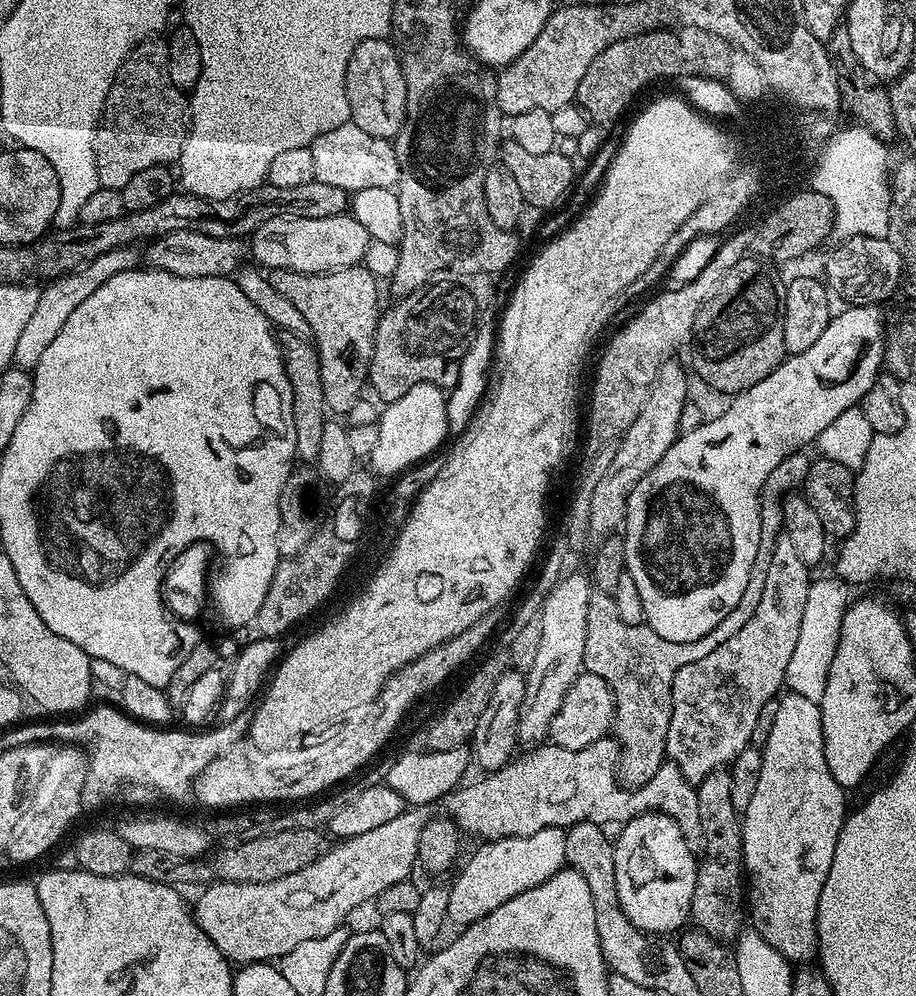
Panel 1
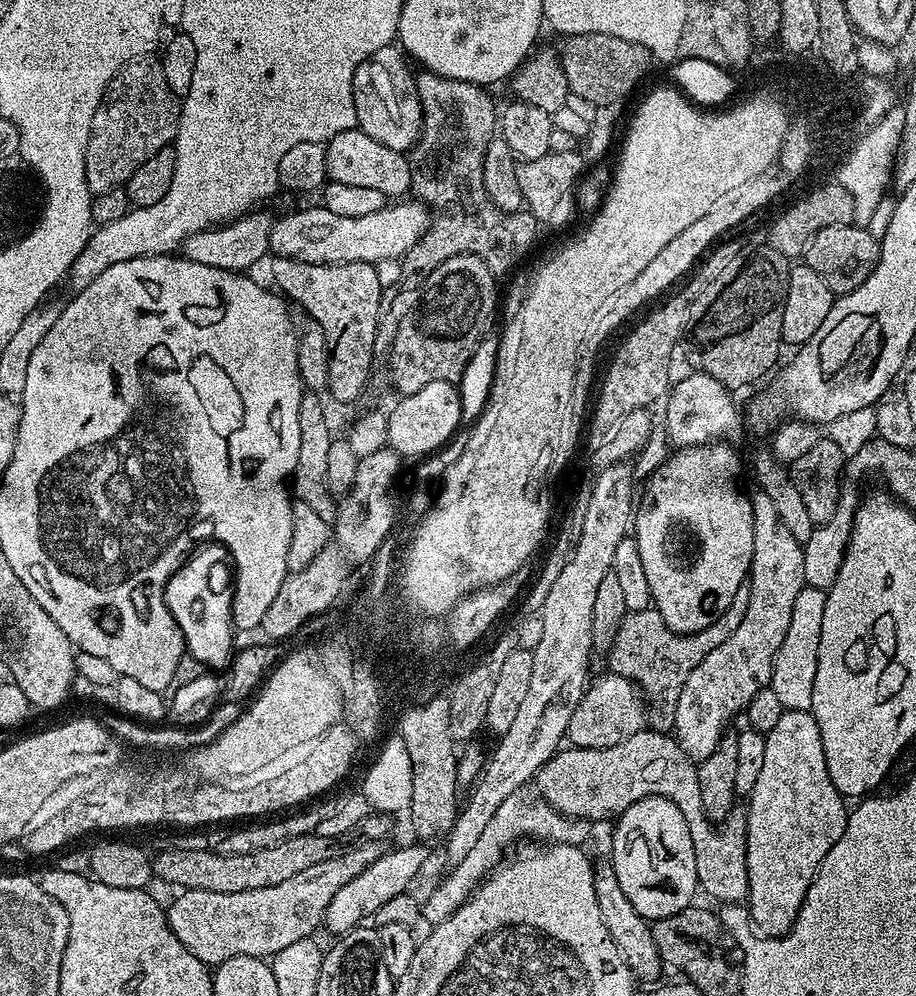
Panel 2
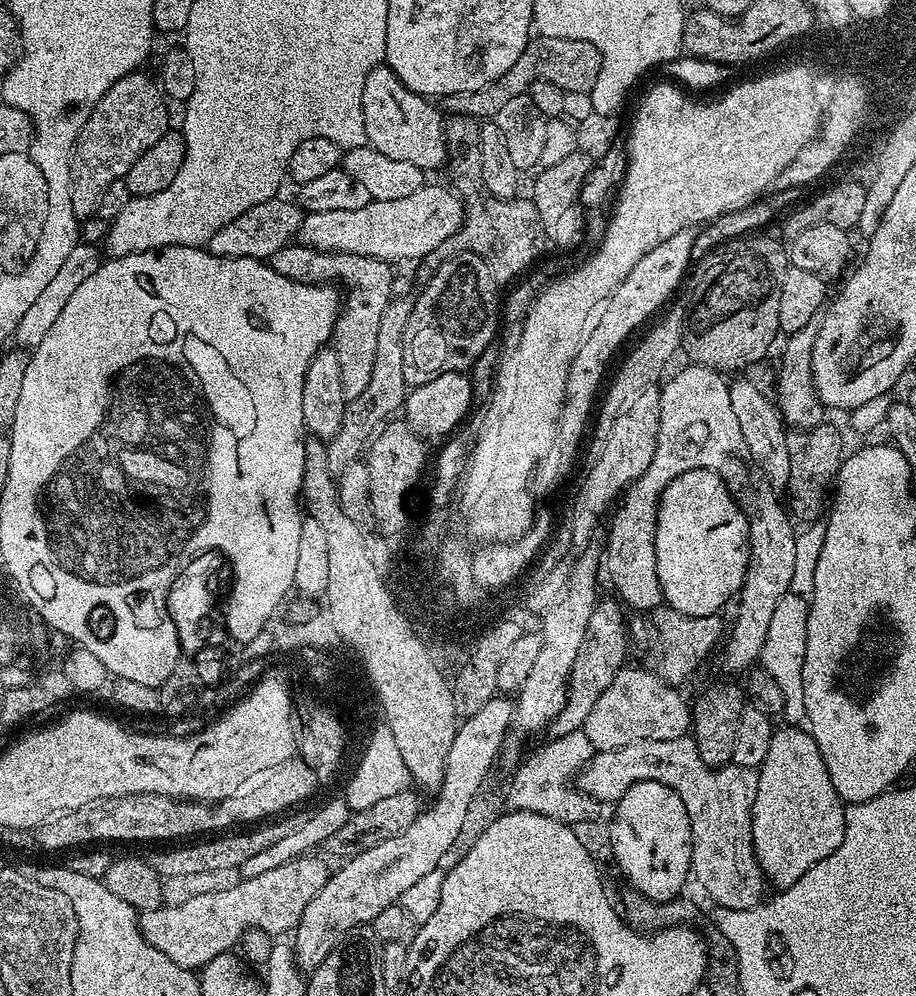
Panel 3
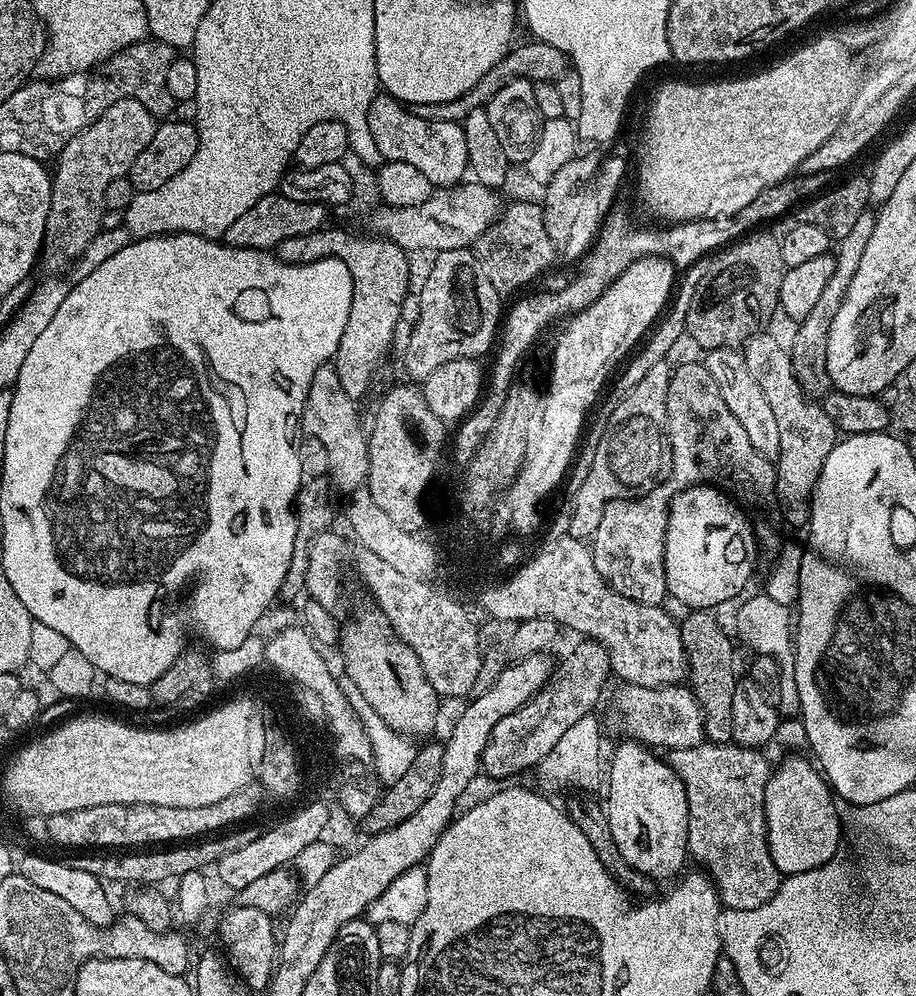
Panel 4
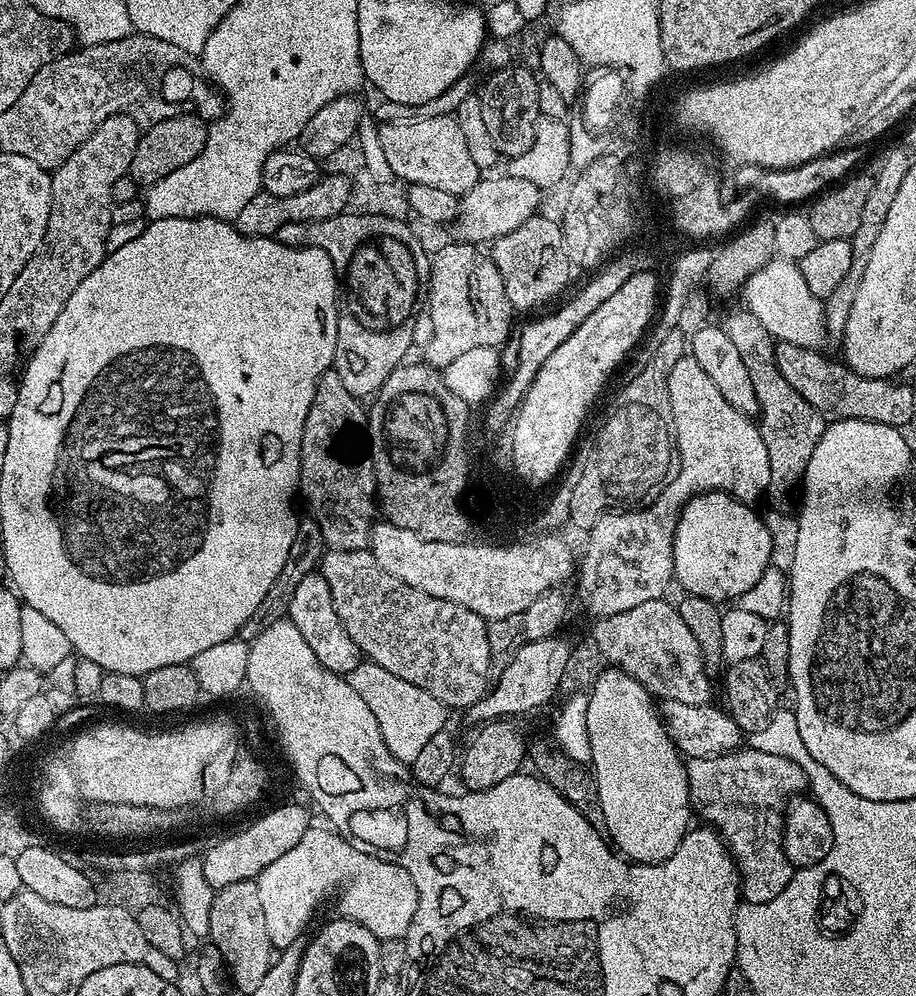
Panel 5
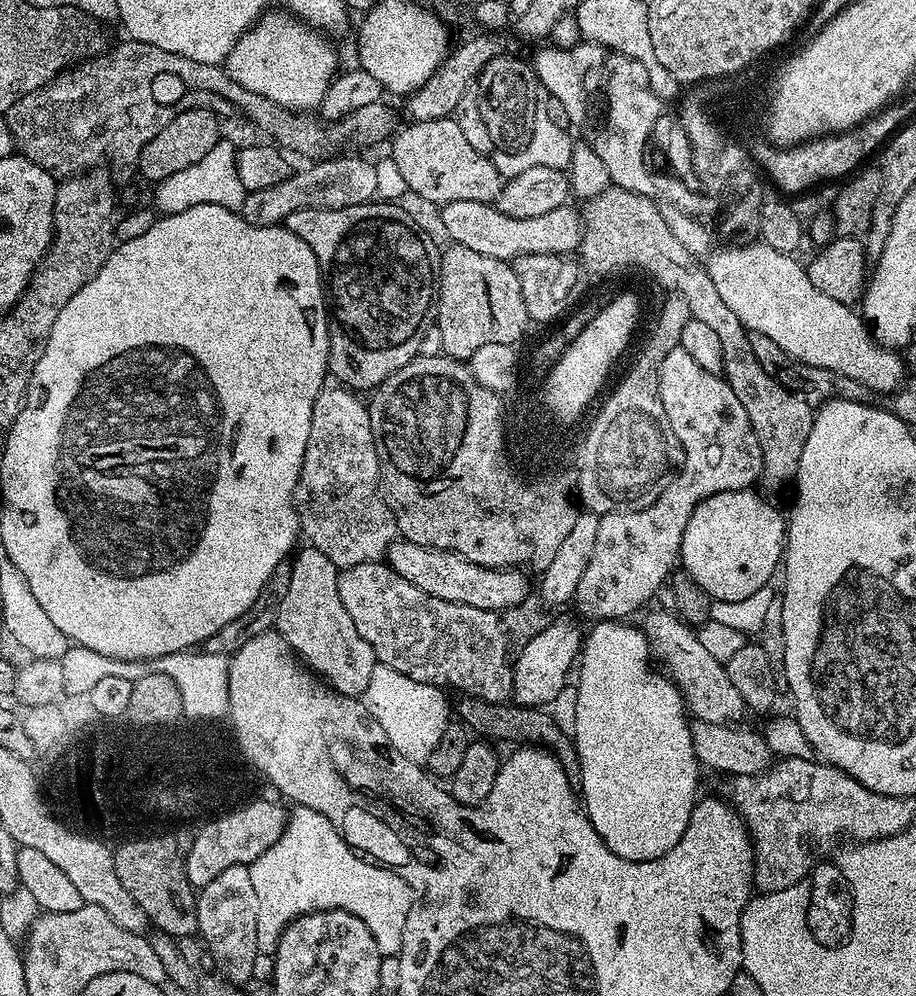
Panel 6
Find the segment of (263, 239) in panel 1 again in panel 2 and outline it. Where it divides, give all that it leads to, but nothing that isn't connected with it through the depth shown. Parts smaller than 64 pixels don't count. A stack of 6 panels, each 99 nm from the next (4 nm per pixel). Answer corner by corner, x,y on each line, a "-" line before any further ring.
392,202
374,214
362,214
354,218
330,214
330,210
322,206
292,212
273,223
270,230
271,255
311,264
377,264
382,258
400,260
420,241
430,219
430,213
423,204
404,203
408,202

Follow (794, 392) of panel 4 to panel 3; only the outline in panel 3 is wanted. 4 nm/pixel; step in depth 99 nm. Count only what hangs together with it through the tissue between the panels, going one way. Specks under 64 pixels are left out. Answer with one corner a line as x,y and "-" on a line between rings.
825,422
816,428
789,431
790,482
786,489
786,507
797,521
819,521
825,515
830,489
844,463
844,440
839,430
831,428
830,424

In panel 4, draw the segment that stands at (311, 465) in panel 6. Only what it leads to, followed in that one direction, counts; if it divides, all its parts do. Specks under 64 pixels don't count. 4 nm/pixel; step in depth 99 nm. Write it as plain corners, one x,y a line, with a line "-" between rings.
329,362
318,366
306,394
304,412
300,416
303,431
309,432
324,447
328,455
328,472
336,483
336,488
343,494
350,494
355,488
365,487
368,479
368,437
366,428
360,425
360,412
357,401
342,390
338,382
335,363

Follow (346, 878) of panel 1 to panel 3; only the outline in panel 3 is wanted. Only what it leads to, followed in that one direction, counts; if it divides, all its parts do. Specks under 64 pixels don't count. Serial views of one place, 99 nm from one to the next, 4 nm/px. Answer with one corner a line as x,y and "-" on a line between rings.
305,854
294,857
274,870
258,874
258,878
241,878
230,890
198,894
182,905
164,904
154,910
141,912
138,927
146,942
150,942
150,946
156,950
162,950
170,962
199,970
206,966
206,962
210,962
210,958
233,951
243,940
245,932
291,933
310,900
326,884
329,875
330,867
326,861
319,860
316,854

